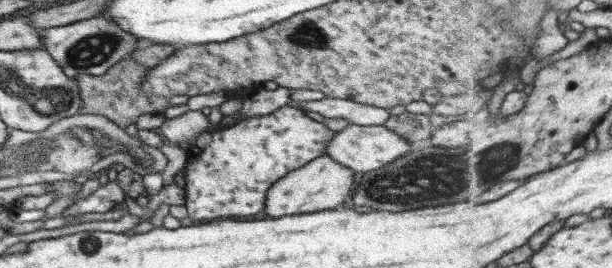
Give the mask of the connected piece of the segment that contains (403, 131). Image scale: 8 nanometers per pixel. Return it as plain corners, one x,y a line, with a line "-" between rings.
404,111
398,115
390,115
383,125
409,143
426,140
431,136
432,124
430,124
428,114

